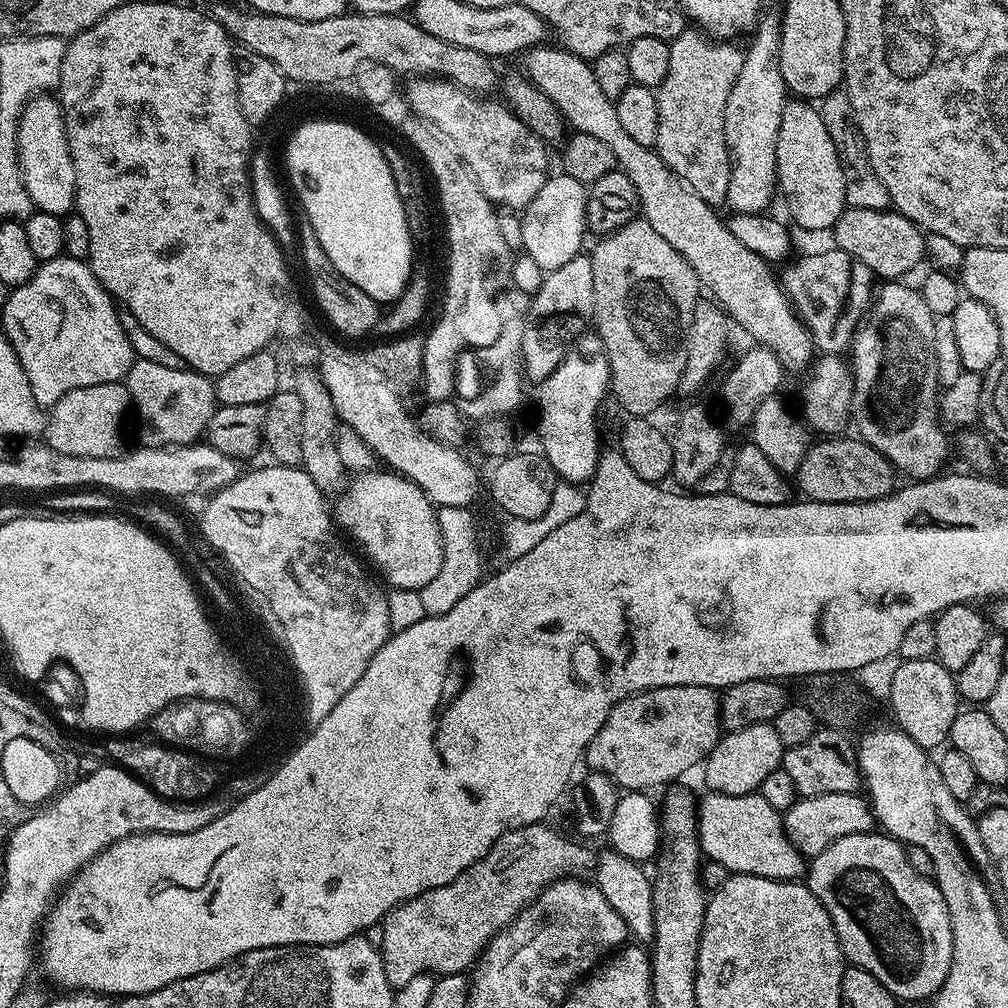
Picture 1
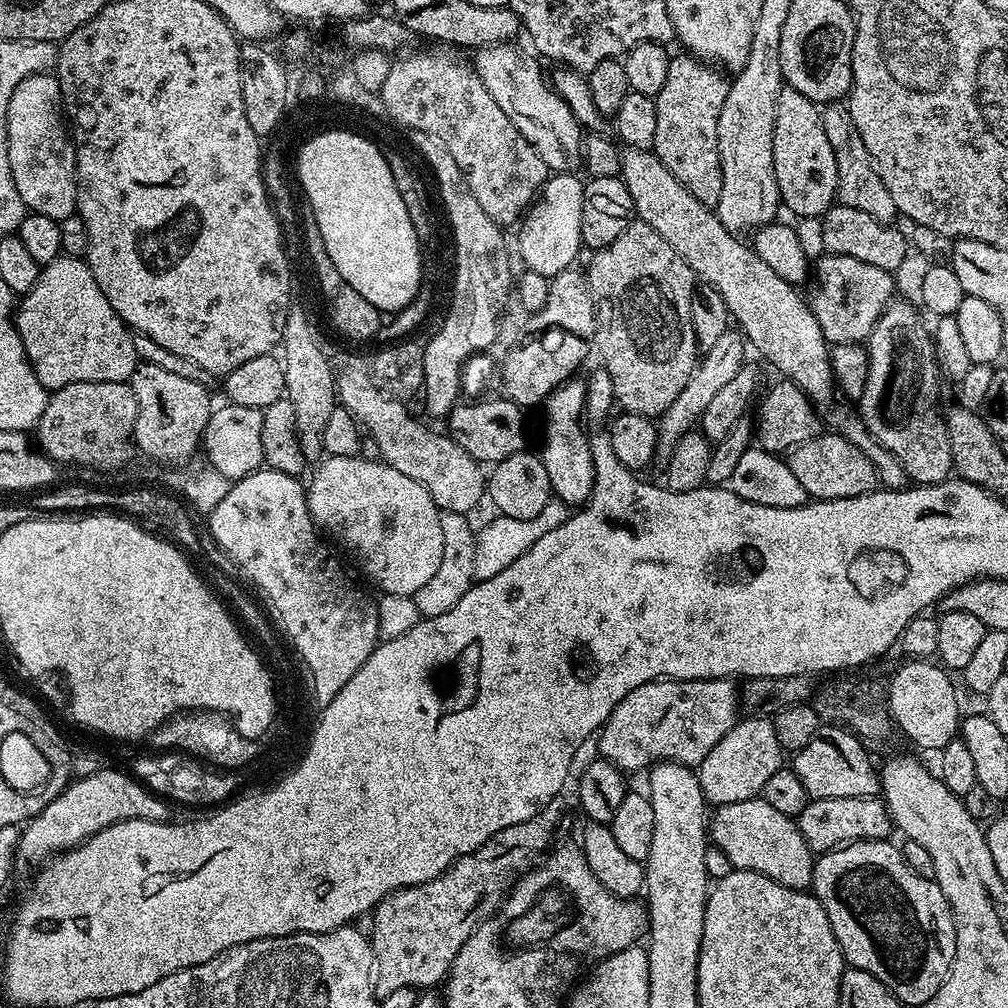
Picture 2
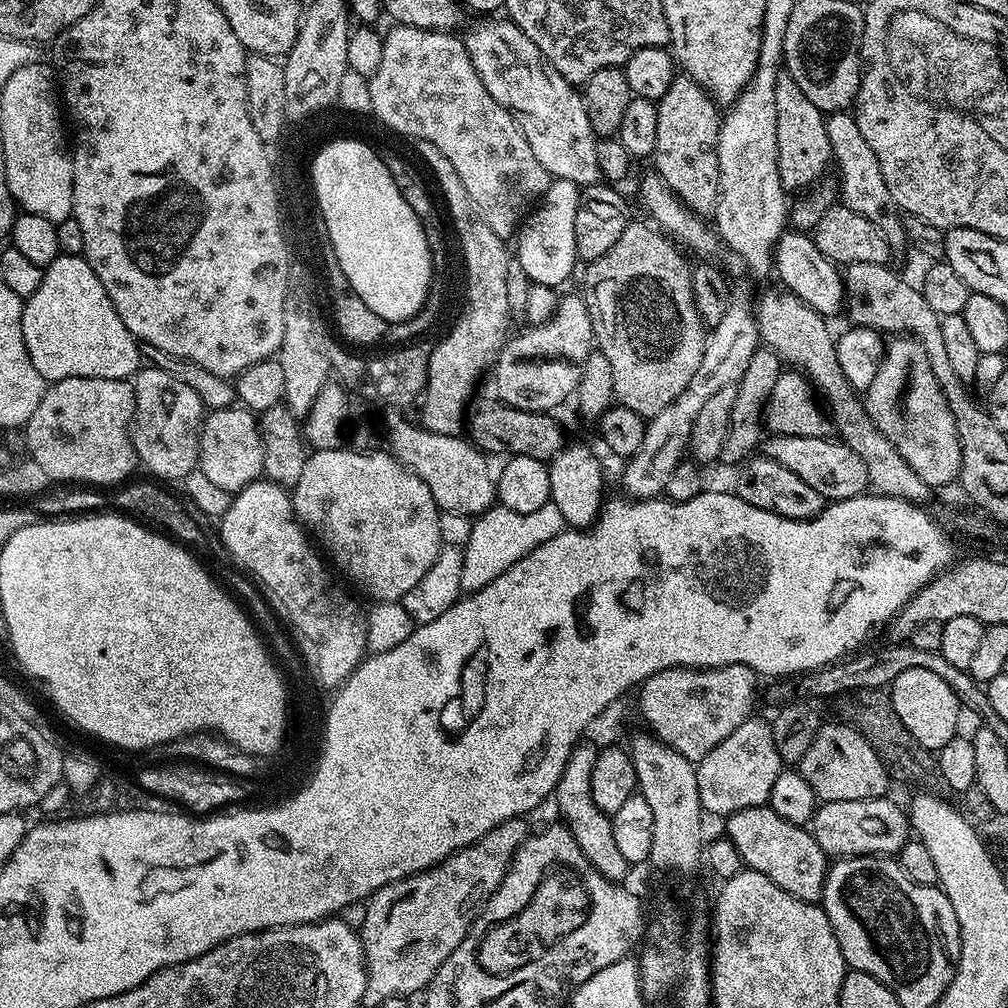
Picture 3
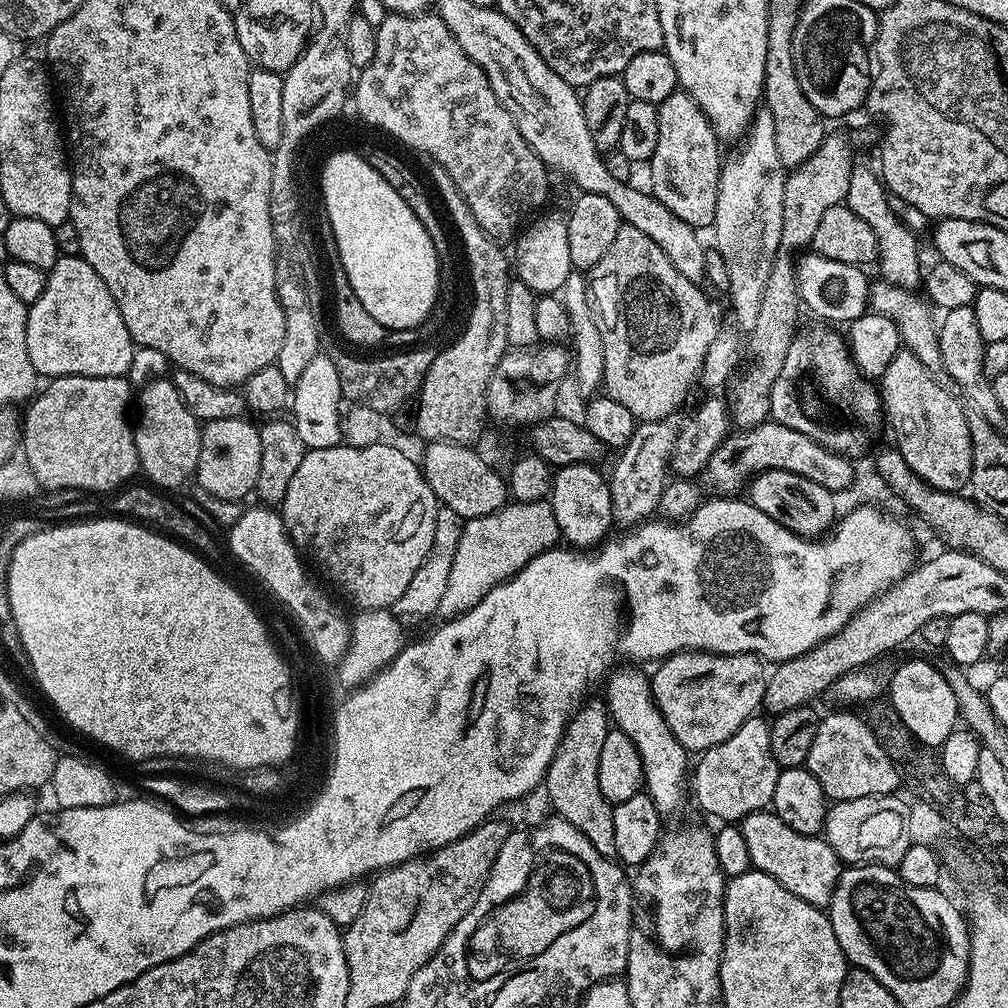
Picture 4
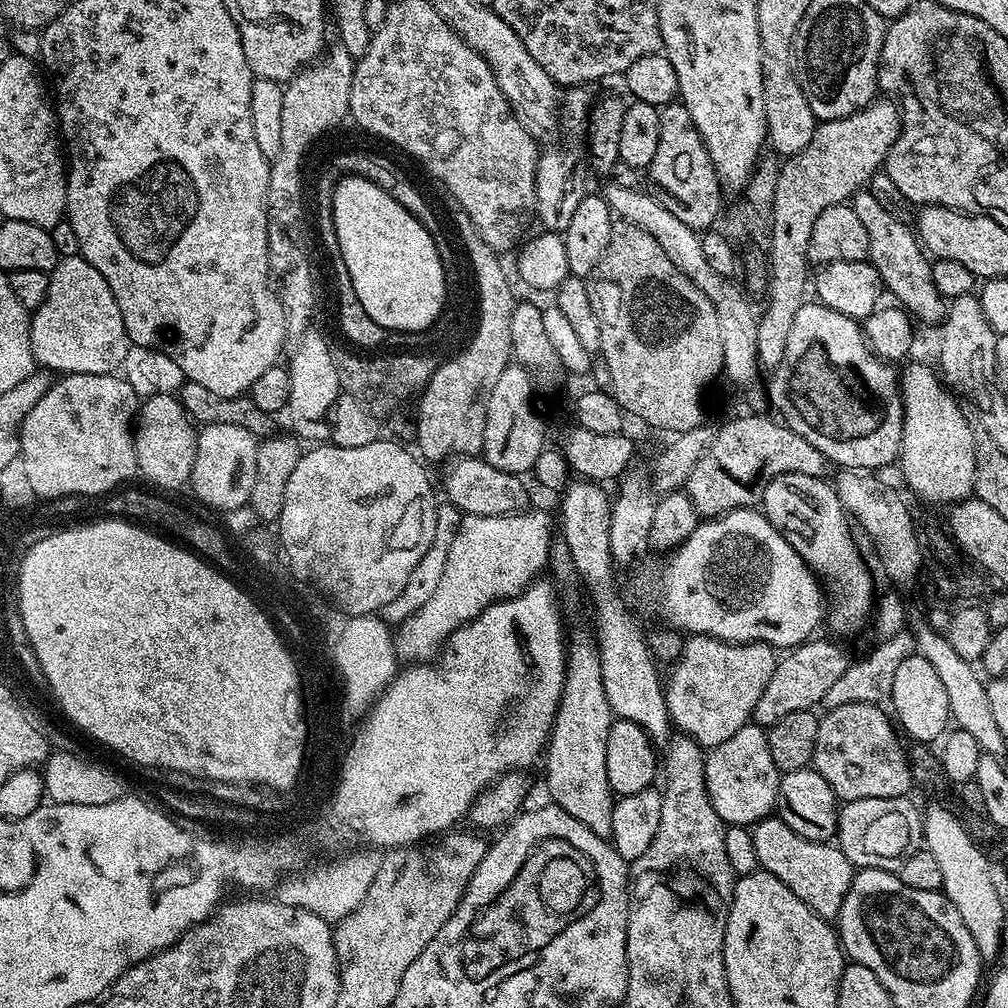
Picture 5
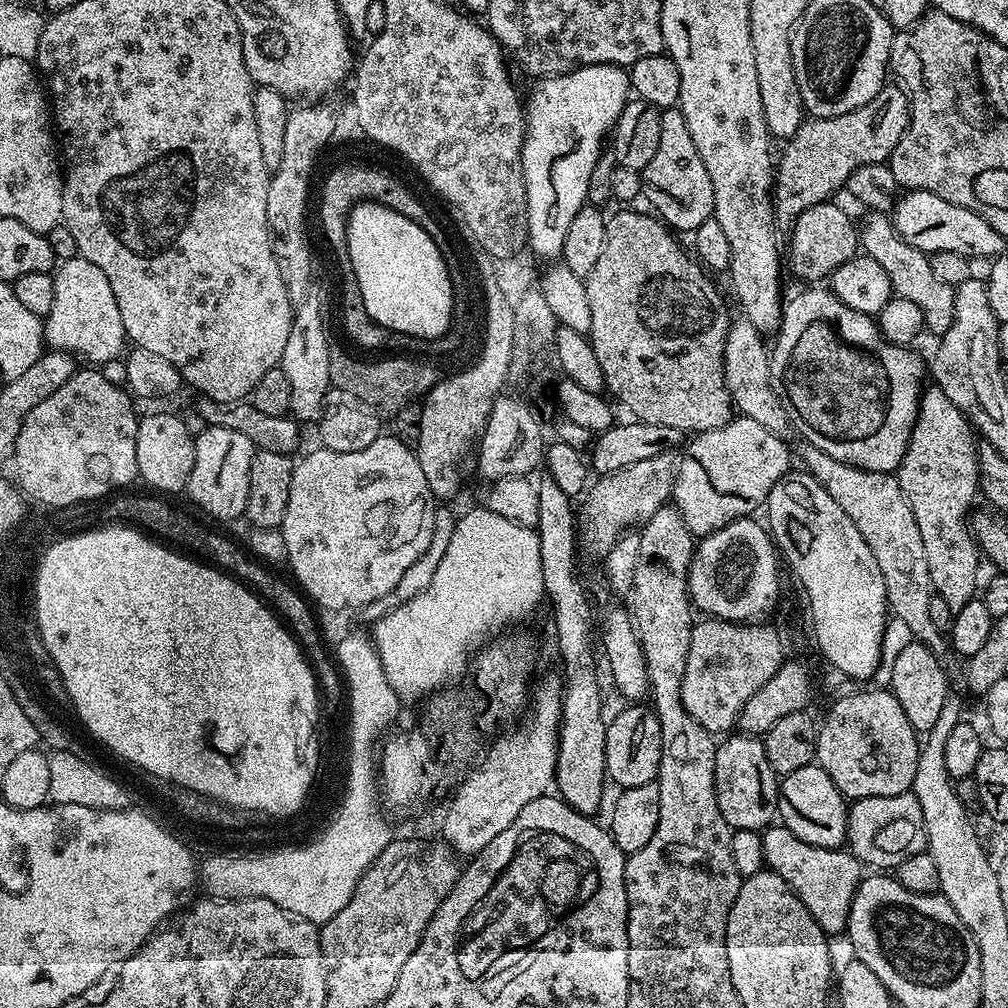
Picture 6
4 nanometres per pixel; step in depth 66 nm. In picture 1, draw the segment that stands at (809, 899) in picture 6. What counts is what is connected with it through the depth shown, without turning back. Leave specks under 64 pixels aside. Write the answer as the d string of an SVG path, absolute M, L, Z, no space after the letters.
M709 791L707 795L699 797L696 810L696 835L700 841L700 851L707 859L722 862L729 874L794 881L799 881L805 875L806 857L790 842L782 813L774 810L774 806L770 806L770 802L766 802L759 792L722 794Z

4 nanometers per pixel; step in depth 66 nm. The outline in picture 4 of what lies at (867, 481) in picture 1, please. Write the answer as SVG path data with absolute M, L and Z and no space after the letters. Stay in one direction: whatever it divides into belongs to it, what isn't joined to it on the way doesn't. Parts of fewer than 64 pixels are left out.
M769 422L728 435L710 458L706 476L716 483L716 488L720 491L717 493L740 494L745 491L753 476L771 468L781 468L790 470L790 474L810 478L810 482L818 482L818 486L830 490L833 494L841 494L840 492L851 486L852 479L856 476L852 464L853 461L849 457L831 452L826 446L814 442L814 438L798 430L790 430L790 426Z

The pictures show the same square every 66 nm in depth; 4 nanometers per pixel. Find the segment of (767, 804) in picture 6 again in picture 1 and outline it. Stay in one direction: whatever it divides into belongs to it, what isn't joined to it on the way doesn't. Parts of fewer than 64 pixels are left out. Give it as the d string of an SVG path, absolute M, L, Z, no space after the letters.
M771 723L751 724L742 730L724 732L702 761L704 780L709 784L707 787L722 794L759 792L762 781L776 768L781 767L784 749L784 743L778 738Z

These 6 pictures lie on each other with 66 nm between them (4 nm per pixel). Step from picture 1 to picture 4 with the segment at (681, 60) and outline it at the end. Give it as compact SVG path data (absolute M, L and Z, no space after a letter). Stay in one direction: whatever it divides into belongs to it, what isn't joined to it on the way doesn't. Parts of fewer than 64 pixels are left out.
M678 90L658 105L658 146L654 146L650 161L650 191L666 210L697 230L711 229L714 222L722 163L720 148L722 142L714 134L712 123L691 94Z

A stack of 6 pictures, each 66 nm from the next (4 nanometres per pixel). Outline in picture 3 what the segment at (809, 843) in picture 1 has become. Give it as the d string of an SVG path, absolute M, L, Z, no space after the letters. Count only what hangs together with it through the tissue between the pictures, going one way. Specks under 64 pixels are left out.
M888 796L854 802L823 801L810 821L812 837L829 858L846 856L886 856L899 853L910 838L910 816Z

